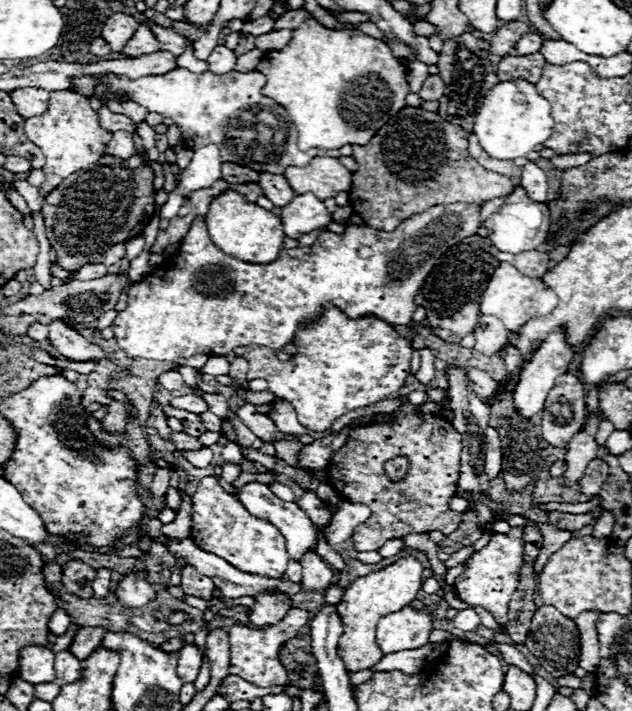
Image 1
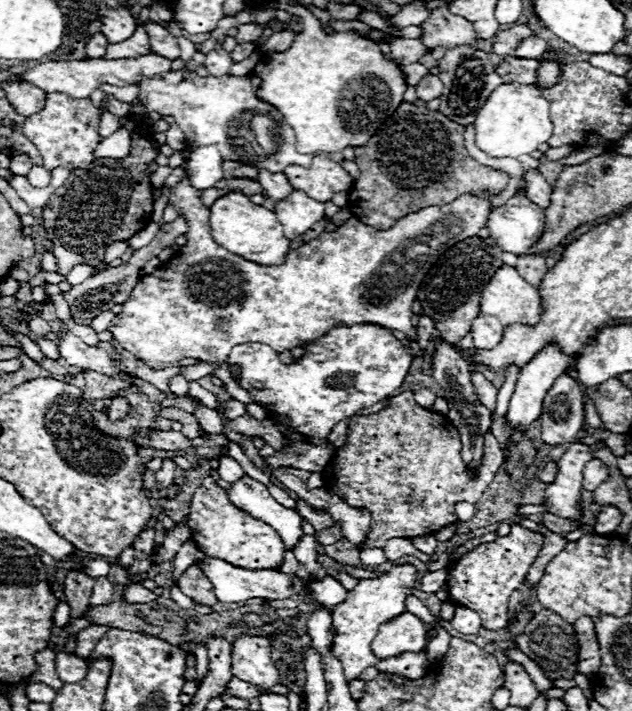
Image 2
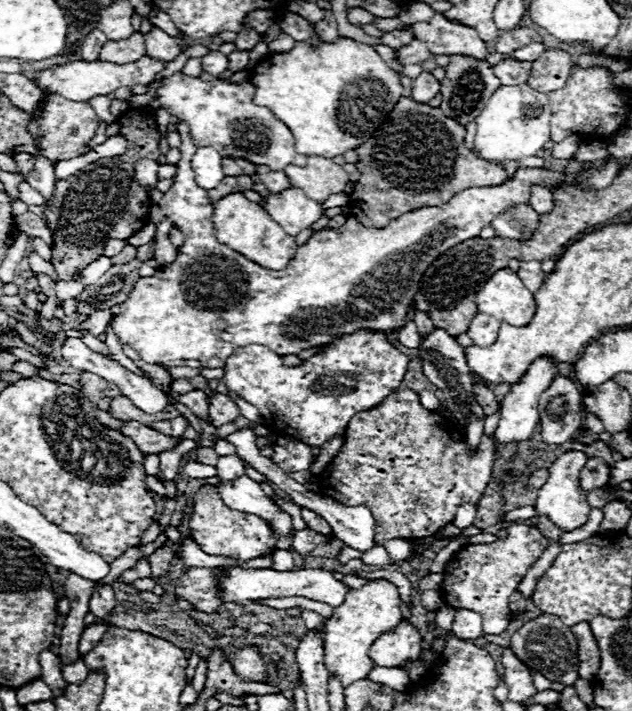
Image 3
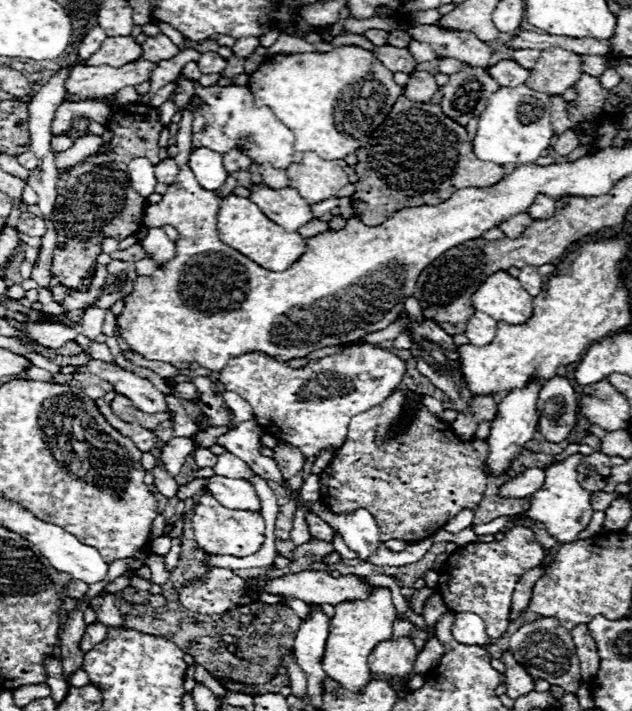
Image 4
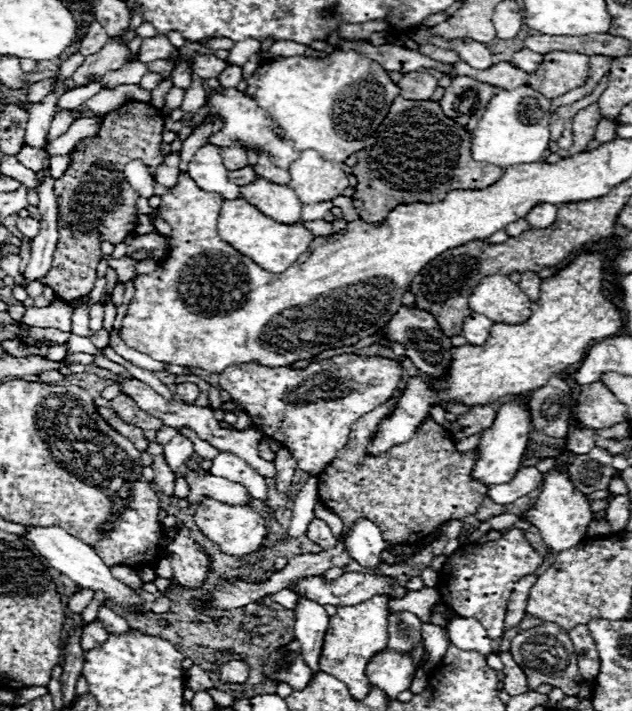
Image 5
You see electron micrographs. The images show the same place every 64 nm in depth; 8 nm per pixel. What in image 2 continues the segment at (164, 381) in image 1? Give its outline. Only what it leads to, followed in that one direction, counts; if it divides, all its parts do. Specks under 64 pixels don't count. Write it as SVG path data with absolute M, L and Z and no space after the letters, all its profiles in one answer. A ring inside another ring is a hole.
M176 374L172 380L170 380L170 390L176 394L176 396L186 396L188 394L188 380L182 378L180 374Z

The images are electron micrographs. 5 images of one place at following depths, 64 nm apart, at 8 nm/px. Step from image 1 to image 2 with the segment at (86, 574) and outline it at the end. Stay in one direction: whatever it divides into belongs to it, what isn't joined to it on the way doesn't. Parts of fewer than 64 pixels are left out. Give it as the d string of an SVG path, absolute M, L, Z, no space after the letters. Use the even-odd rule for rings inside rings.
M78 570L68 572L68 576L64 580L64 594L70 604L70 622L84 618L94 582L96 582L94 578L90 578Z

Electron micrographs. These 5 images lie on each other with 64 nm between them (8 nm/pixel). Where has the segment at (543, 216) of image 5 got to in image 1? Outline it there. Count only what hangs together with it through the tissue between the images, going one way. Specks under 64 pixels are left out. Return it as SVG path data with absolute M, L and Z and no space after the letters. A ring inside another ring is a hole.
M528 162L522 168L522 188L526 190L530 200L548 204L548 180L544 170L538 168L534 162Z

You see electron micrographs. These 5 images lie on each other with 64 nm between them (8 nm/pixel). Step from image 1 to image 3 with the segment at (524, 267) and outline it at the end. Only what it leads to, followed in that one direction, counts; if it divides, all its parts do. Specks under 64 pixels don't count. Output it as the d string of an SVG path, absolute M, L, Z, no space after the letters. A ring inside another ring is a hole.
M526 262L526 264L520 264L518 278L522 280L522 284L524 284L530 292L538 292L538 290L542 288L544 276L546 276L546 274L540 270L540 262Z

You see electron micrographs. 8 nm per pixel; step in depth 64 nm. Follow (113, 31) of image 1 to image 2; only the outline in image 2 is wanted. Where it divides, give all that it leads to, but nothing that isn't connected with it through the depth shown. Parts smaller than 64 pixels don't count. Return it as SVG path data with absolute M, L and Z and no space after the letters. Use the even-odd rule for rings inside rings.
M120 6L120 8L108 10L104 14L100 30L108 38L110 44L116 44L116 42L122 42L122 40L130 38L134 34L134 30L136 30L136 24L134 24L134 18L130 14L130 8Z

